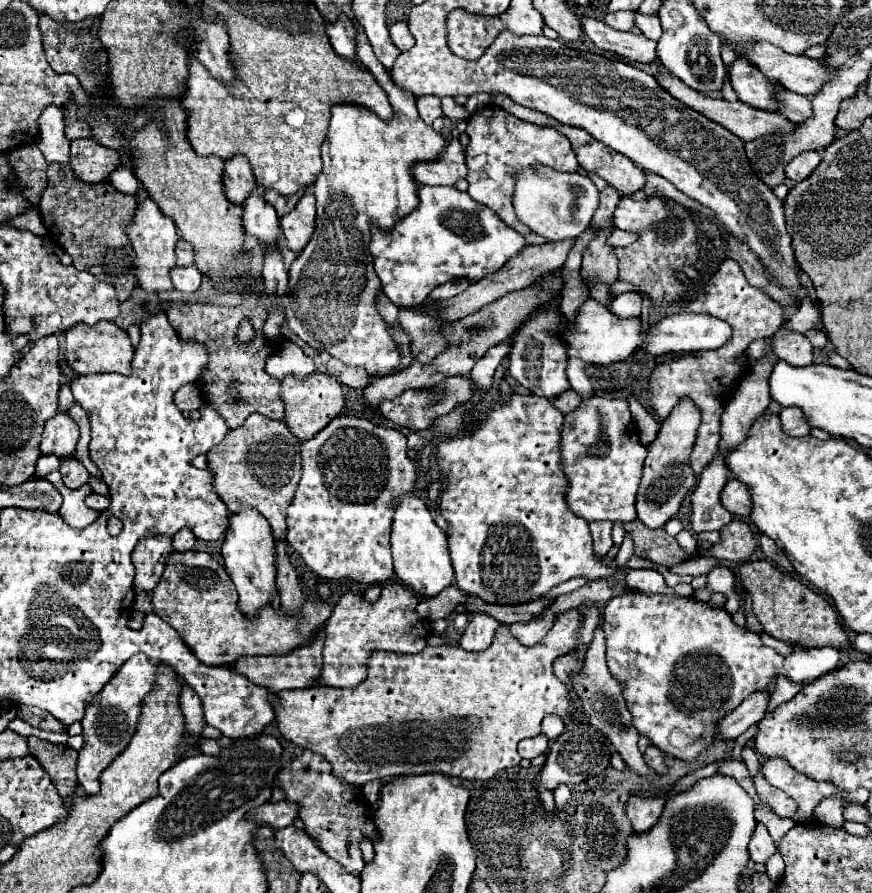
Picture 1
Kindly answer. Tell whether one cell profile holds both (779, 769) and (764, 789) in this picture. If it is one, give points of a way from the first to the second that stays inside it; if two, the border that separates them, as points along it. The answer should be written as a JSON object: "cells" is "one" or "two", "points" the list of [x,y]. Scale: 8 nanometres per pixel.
{"cells":"two","points":[[760,771],[771,786],[780,788],[795,800],[796,805],[798,805],[795,818]]}

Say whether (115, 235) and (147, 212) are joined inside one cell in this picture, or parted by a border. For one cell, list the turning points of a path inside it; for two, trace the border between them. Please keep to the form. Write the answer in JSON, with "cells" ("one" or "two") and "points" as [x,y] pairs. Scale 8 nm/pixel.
{"cells":"two","points":[[134,258],[134,250],[133,247],[130,245],[130,240],[127,236],[126,229],[134,222],[138,205]]}

